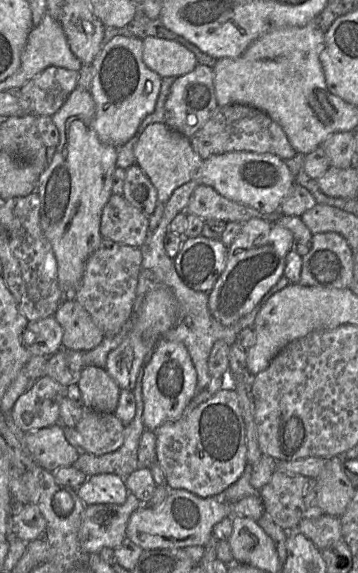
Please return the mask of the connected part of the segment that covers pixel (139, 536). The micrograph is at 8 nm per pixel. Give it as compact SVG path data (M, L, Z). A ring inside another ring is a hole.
M169 489L165 500L154 509L140 506L135 510L126 527L126 537L143 550L182 549L188 546L205 546L213 527L225 517L239 515L258 521L265 513L259 495L244 497L236 502L227 502L221 497L201 498L184 489Z

